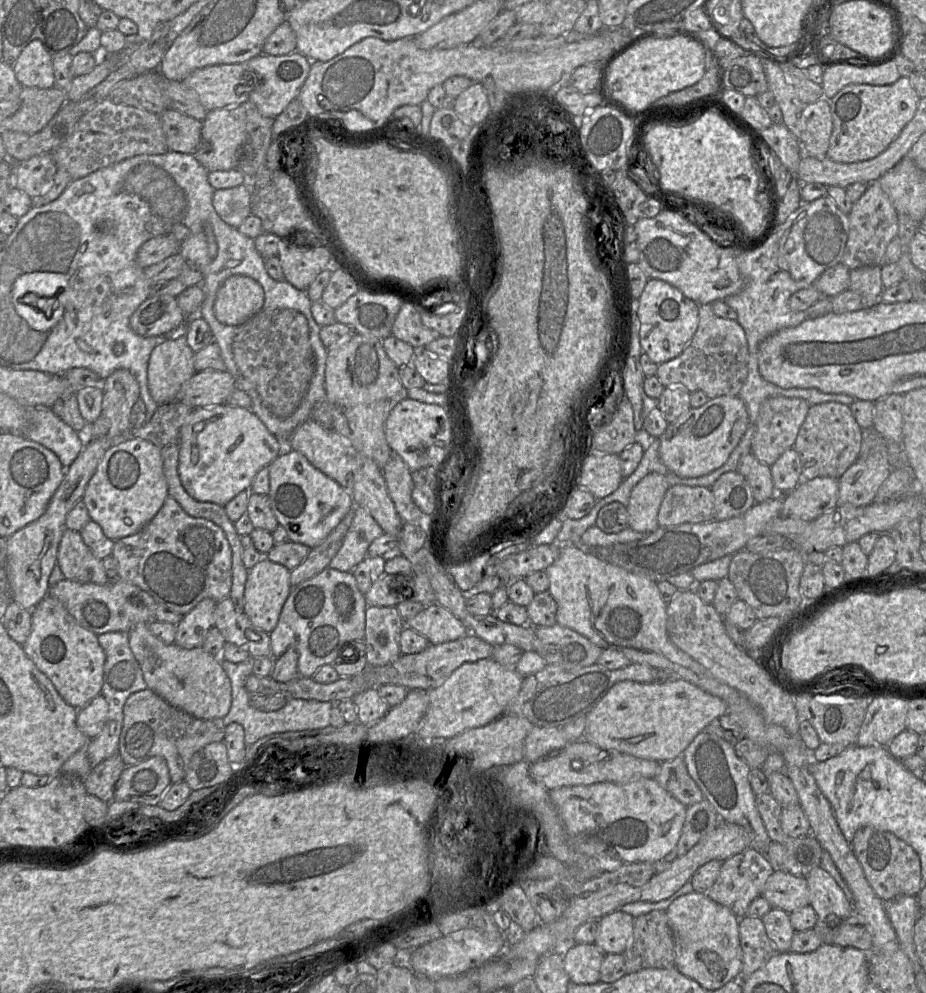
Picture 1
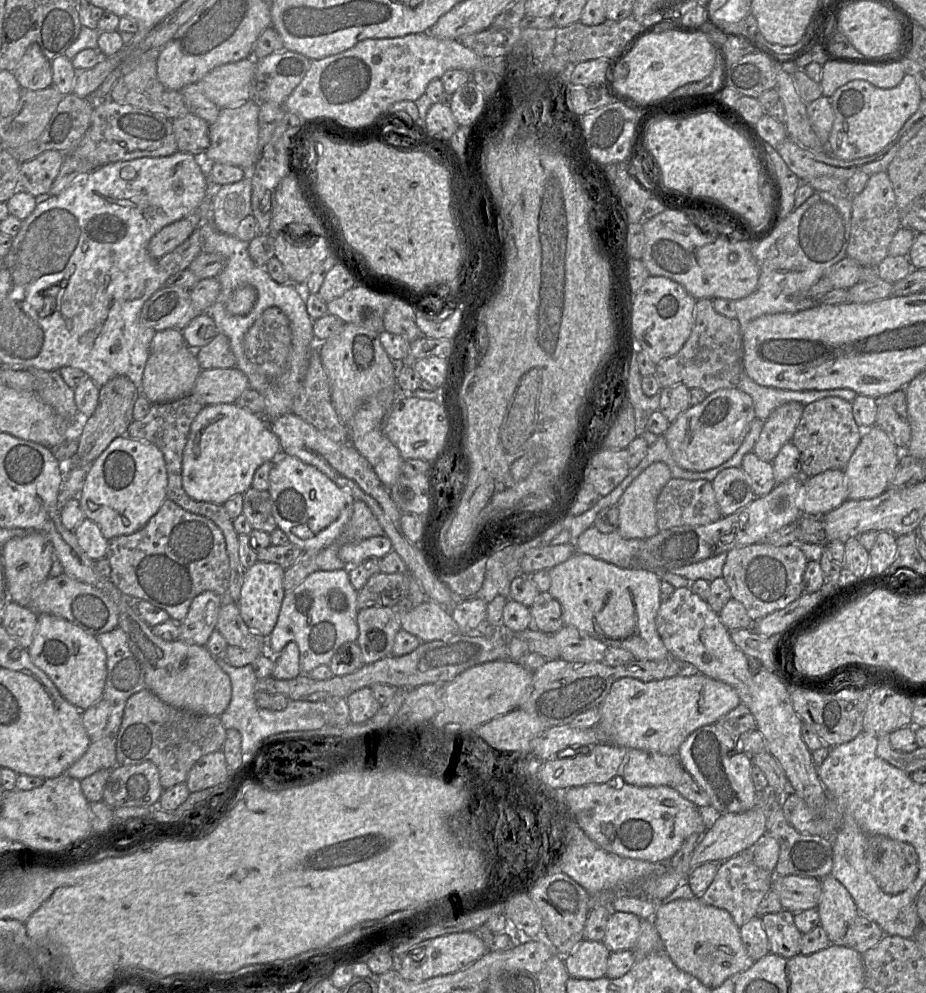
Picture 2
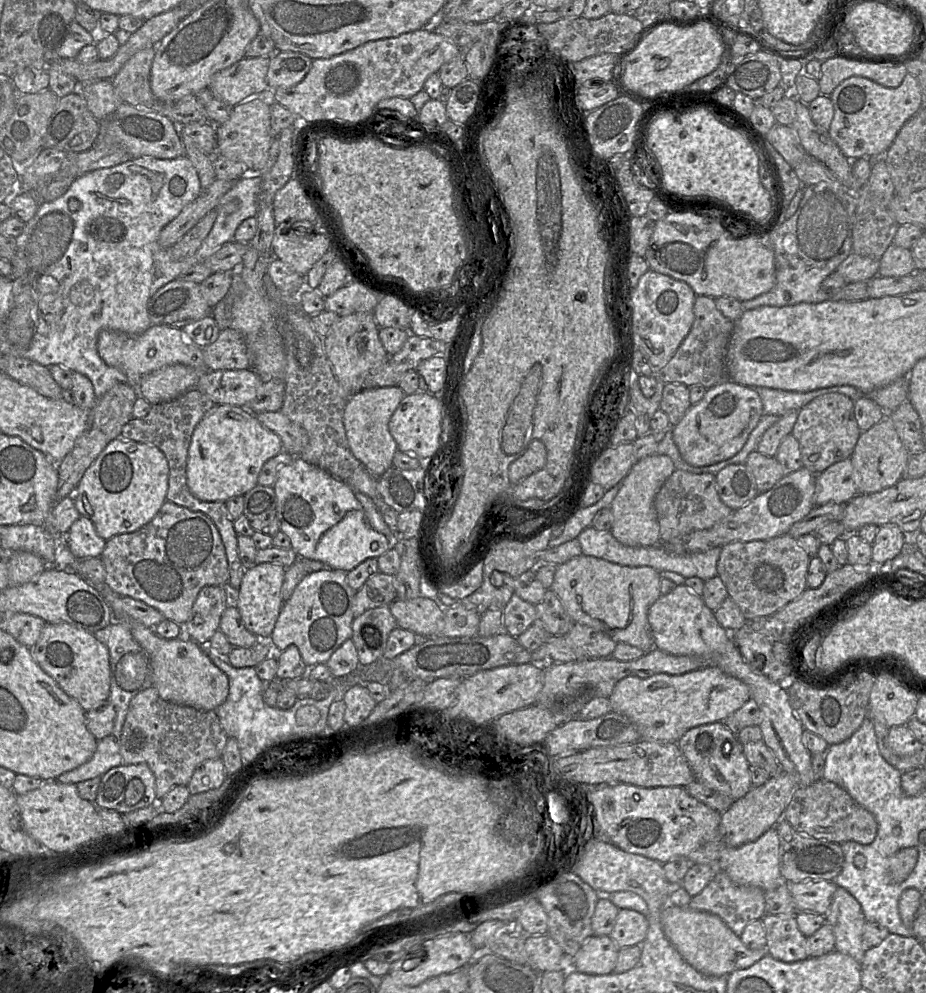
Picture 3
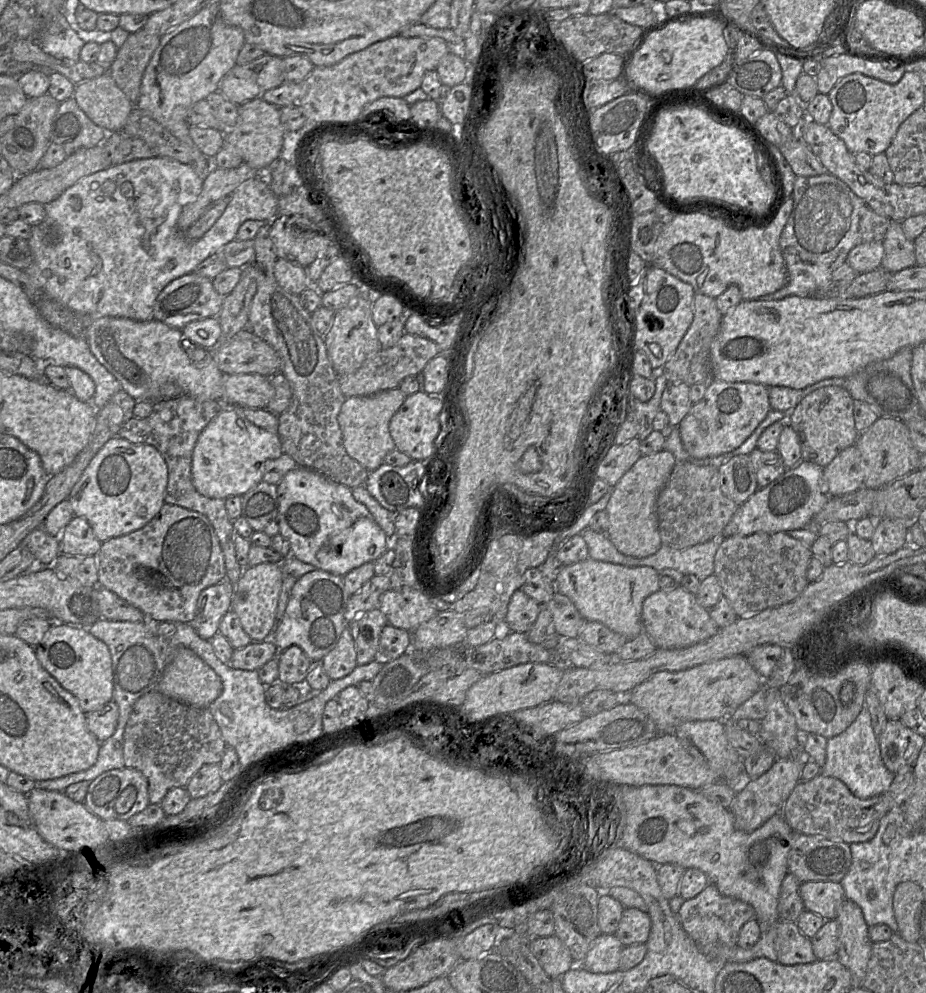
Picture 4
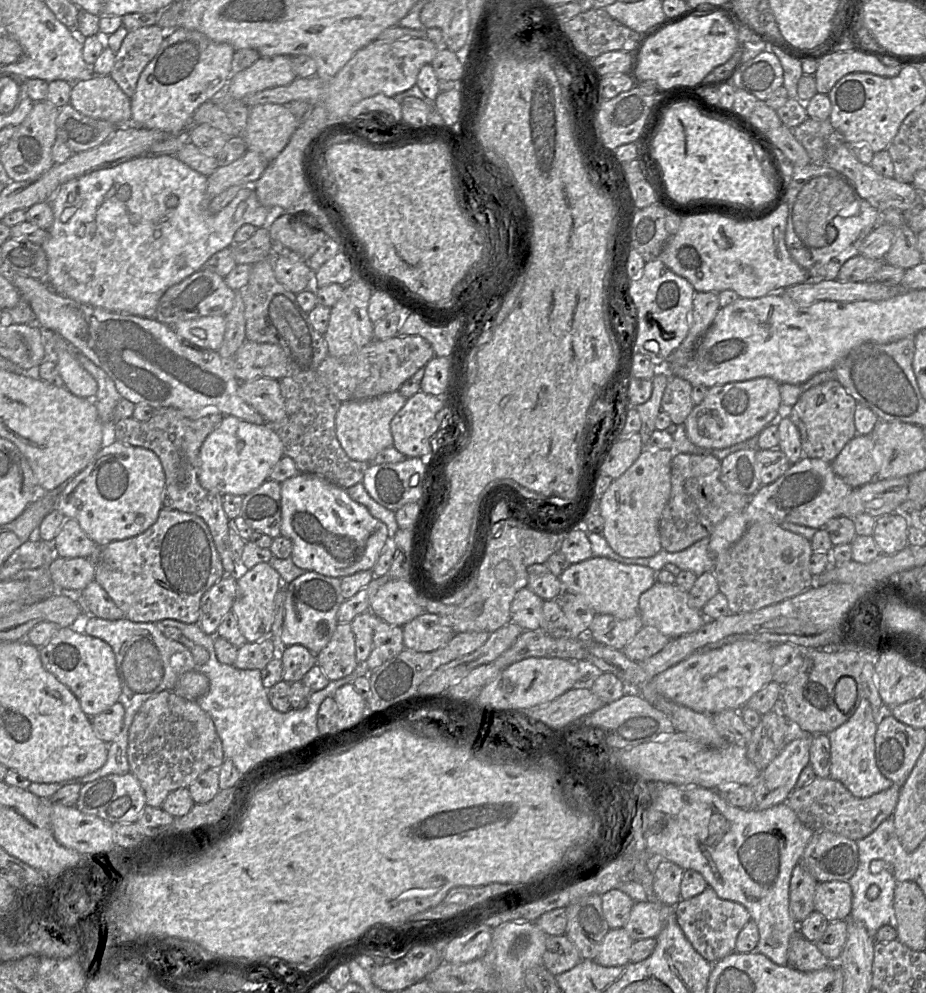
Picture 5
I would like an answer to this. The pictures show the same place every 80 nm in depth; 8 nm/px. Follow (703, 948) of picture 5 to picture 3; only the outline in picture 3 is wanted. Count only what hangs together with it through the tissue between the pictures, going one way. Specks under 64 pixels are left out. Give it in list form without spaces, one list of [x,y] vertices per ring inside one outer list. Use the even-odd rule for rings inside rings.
[[[718,871],[705,888],[691,898],[688,907],[693,910],[717,915],[740,937],[748,923],[764,917],[766,911],[766,896],[762,889],[737,884],[733,882],[725,872]]]

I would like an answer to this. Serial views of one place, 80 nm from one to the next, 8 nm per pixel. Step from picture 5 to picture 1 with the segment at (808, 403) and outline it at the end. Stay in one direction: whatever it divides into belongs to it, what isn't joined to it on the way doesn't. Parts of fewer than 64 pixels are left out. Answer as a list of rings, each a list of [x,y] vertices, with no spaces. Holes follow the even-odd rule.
[[[824,402],[810,406],[793,448],[801,460],[801,481],[820,477],[840,479],[859,457],[862,428],[848,405]]]

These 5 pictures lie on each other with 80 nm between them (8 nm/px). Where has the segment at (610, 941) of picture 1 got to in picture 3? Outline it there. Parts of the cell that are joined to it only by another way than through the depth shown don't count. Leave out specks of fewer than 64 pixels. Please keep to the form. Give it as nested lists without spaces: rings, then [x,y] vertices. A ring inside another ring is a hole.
[[[620,909],[614,928],[610,933],[611,939],[619,949],[641,945],[648,931],[648,919],[645,915],[630,909]]]

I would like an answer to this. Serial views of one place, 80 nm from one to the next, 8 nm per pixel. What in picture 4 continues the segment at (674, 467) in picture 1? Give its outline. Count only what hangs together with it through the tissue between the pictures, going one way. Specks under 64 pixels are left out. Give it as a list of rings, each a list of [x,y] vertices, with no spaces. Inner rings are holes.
[[[712,379],[703,398],[678,425],[685,450],[694,458],[714,457],[741,446],[771,411],[769,387],[752,382]]]

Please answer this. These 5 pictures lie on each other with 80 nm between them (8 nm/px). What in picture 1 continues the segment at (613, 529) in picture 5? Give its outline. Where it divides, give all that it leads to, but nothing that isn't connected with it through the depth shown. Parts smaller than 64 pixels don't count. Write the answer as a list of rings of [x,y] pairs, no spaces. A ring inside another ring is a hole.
[[[656,472],[643,477],[632,489],[627,504],[628,527],[642,533],[652,533],[658,527],[658,511],[667,489],[666,478]]]

